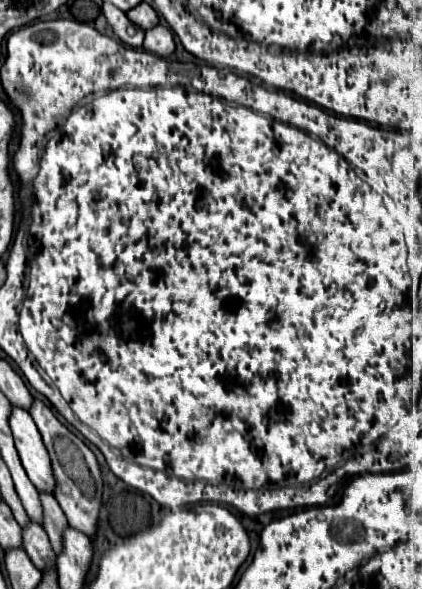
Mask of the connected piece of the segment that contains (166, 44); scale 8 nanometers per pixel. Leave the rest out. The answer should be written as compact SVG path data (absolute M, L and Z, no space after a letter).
M156 25L152 29L146 31L146 39L144 39L144 49L150 53L156 53L160 57L172 55L176 49L176 41L174 41L174 31L166 25Z

